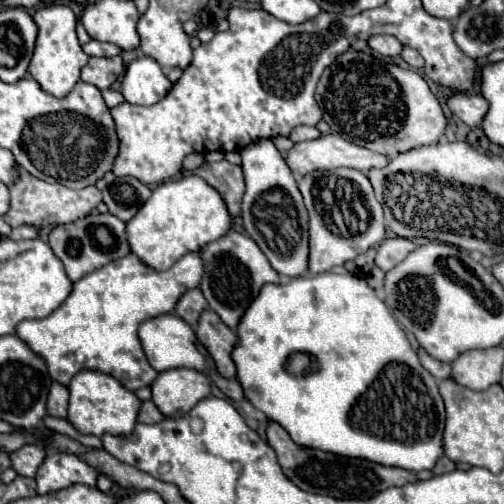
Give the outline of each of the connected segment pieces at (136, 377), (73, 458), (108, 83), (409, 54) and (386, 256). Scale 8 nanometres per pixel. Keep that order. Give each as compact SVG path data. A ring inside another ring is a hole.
M200 251L186 253L168 271L156 271L156 269L148 267L146 263L142 263L138 255L130 253L130 255L122 257L122 259L116 259L114 263L108 263L106 267L100 267L98 271L92 271L90 275L82 277L80 281L76 281L70 297L54 313L50 313L44 319L26 319L26 321L22 321L18 325L18 329L16 329L16 335L22 341L26 341L28 347L34 353L38 353L40 357L46 359L50 377L56 383L68 385L70 379L76 373L80 373L84 369L90 369L90 371L102 371L106 375L112 375L122 385L136 391L140 387L152 385L152 381L158 377L158 371L150 367L150 363L148 363L148 359L146 359L146 355L142 351L142 343L138 339L138 325L142 321L146 321L146 319L172 313L178 299L188 289L196 289L200 285L202 271L204 271L204 261L202 261Z
M52 453L46 457L42 467L38 469L36 483L38 483L38 495L52 493L66 489L76 483L84 483L94 487L98 473L94 467L90 467L86 461L82 461L78 455L72 453Z
M92 57L82 69L82 81L98 89L112 87L124 75L124 63L116 57Z
M404 47L404 51L402 51L402 59L404 59L410 67L414 67L414 69L422 69L422 67L424 67L424 59L420 57L420 53L418 53L416 49Z
M394 237L394 239L386 239L380 247L378 247L378 255L376 255L376 265L384 271L390 271L392 267L396 267L400 261L404 261L408 257L408 253L412 253L416 249L416 243L410 239L402 239L402 237Z

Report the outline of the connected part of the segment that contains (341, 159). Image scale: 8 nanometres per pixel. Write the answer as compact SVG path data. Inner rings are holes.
M322 135L314 141L302 141L296 143L288 153L286 153L286 161L290 165L292 171L300 173L300 175L308 175L310 171L318 171L318 169L336 169L336 167L350 167L350 169L358 169L362 173L368 173L370 169L382 169L388 165L388 157L374 153L366 147L358 147L356 143L346 141L340 135Z

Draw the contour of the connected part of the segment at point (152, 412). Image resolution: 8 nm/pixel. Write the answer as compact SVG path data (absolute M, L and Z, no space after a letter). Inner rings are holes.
M144 401L144 403L142 403L140 415L138 415L138 421L140 421L140 423L158 423L158 421L162 421L162 419L166 419L166 417L158 411L158 407L156 407L152 401Z

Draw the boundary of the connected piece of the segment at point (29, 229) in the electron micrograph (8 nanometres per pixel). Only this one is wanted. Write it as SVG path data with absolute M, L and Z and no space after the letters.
M20 225L16 229L12 229L10 239L18 241L18 239L38 239L40 237L40 229L34 225Z

